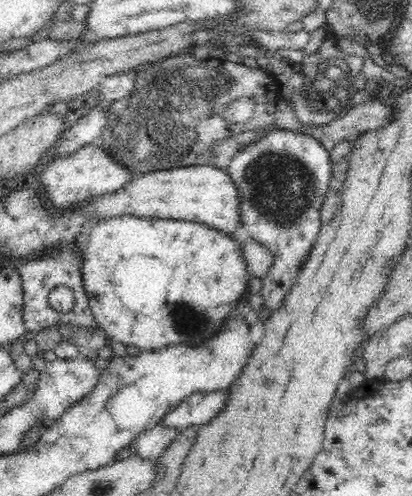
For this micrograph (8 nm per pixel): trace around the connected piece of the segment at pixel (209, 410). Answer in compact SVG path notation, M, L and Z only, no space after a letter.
M228 390L191 394L171 412L168 412L159 426L181 429L192 426L202 427L226 406L228 394L230 394Z

